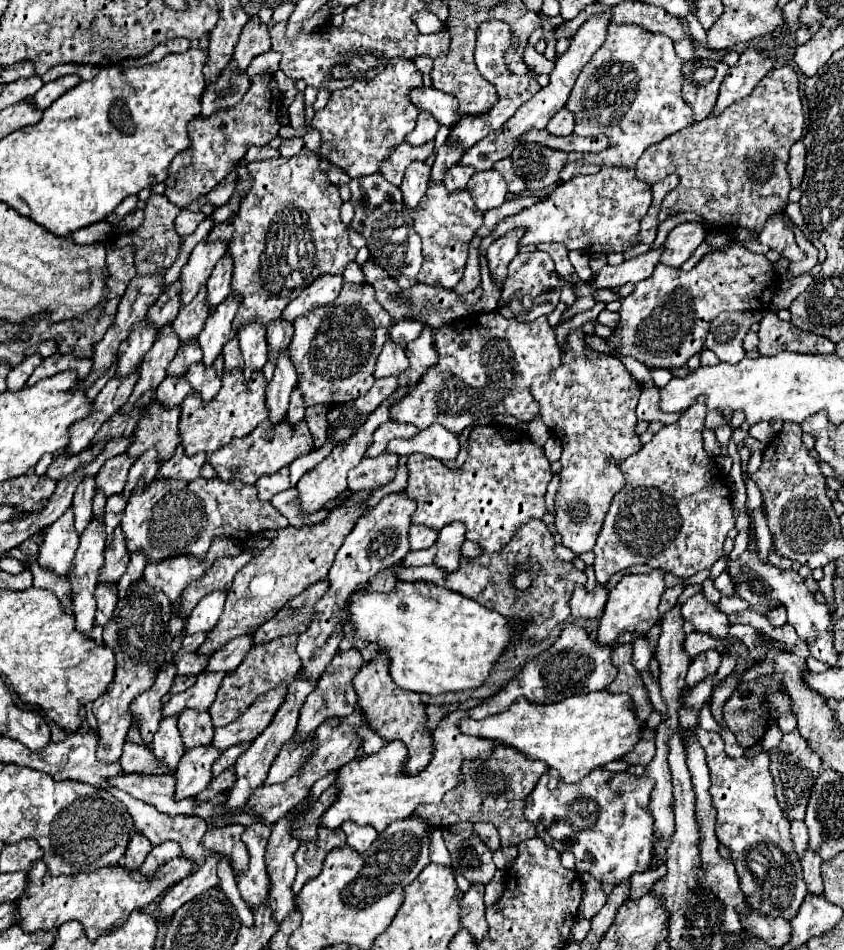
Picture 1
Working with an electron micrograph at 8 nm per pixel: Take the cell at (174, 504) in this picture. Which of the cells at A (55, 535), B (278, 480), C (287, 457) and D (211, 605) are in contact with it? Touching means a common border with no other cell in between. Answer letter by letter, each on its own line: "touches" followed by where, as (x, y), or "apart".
A: apart
B: touches (258, 496)
C: touches (234, 479)
D: apart

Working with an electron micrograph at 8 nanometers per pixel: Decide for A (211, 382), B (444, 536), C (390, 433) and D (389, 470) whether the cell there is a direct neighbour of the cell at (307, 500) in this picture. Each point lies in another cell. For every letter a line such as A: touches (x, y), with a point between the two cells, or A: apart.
A: apart
B: apart
C: touches (372, 436)
D: touches (351, 469)

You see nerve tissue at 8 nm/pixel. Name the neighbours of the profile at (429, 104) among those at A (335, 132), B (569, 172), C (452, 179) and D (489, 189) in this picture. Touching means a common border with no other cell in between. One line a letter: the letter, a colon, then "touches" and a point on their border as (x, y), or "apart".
A: touches (410, 100)
B: apart
C: apart
D: apart

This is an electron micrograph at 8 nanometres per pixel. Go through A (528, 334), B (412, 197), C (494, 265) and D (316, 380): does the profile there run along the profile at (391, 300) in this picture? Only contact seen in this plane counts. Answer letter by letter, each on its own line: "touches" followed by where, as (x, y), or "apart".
A: touches (452, 320)
B: apart
C: apart
D: touches (378, 300)

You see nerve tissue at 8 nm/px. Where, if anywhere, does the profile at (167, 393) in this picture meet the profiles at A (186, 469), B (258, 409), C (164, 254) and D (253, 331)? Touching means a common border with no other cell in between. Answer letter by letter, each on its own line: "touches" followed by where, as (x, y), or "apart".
A: apart
B: touches (185, 398)
C: apart
D: apart

